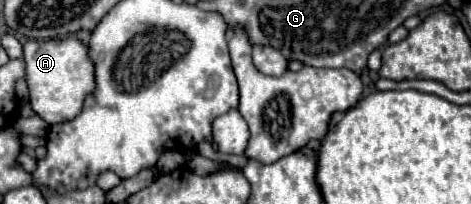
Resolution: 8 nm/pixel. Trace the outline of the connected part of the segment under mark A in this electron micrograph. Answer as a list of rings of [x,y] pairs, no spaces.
[[[75,37],[49,39],[49,41],[27,41],[23,45],[25,57],[25,83],[29,87],[29,103],[35,115],[49,125],[69,121],[79,115],[85,95],[95,87],[93,65],[87,57],[87,45]]]

